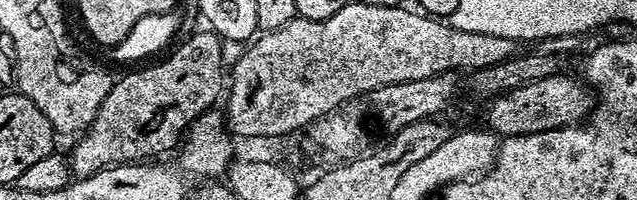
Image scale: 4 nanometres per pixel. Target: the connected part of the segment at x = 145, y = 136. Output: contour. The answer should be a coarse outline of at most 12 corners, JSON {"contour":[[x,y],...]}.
{"contour":[[214,30],[116,77],[69,153],[88,178],[180,145],[225,90]]}

